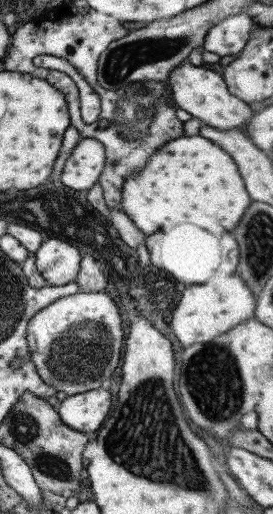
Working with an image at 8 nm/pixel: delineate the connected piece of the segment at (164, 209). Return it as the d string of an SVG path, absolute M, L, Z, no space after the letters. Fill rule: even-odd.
M200 134L196 137L180 137L164 144L148 161L144 171L132 174L126 179L122 199L124 211L146 235L162 229L168 221L176 219L176 213L180 211L180 217L188 213L192 215L194 207L204 207L206 211L214 213L220 225L232 231L242 221L250 203L252 197L246 191L244 179L234 159L220 145L200 137Z

